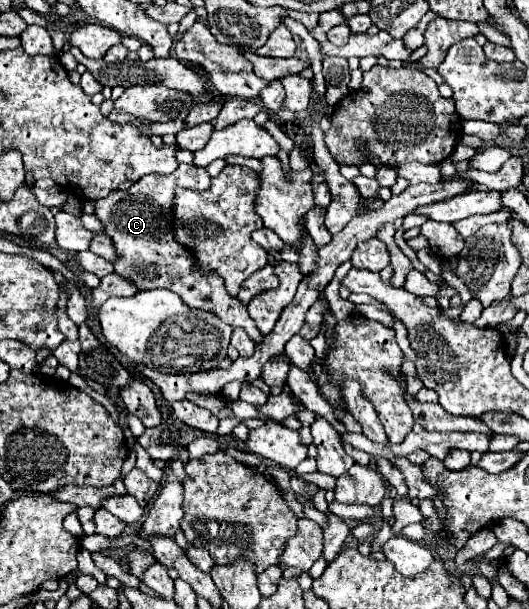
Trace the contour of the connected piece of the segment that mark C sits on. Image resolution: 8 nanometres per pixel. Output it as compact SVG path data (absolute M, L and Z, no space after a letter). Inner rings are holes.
M180 163L178 169L170 175L146 175L126 191L112 191L108 197L96 199L94 215L102 221L104 233L114 243L116 261L112 265L116 275L134 281L140 291L164 287L180 293L186 305L214 313L232 329L242 327L248 337L260 345L264 335L250 319L246 307L224 289L224 281L220 281L216 273L200 273L200 269L196 269L196 261L192 261L192 253L188 253L188 249L184 249L184 245L172 237L172 205L176 189L206 191L210 183L212 177L206 169Z

